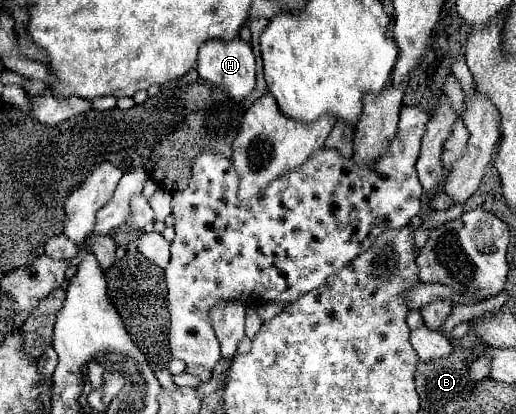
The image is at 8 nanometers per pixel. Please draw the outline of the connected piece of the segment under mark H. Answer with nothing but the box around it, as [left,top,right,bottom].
[198,36,256,102]

